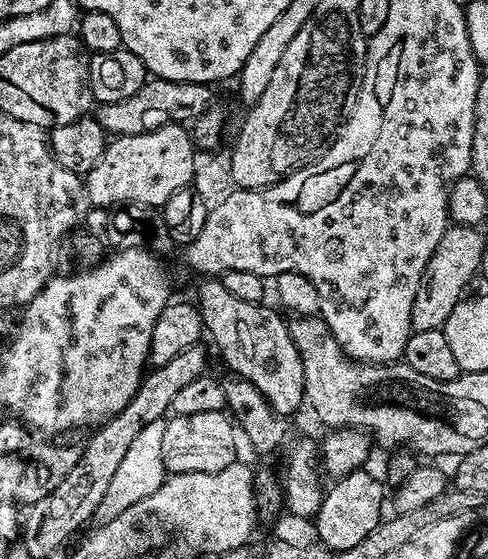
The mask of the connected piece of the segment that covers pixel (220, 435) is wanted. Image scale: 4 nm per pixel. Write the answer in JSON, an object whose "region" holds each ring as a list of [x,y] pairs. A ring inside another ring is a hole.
{"region":[[[210,411],[188,415],[173,415],[165,421],[162,437],[162,458],[169,473],[214,473],[235,463],[236,431],[231,417],[224,412]]]}

